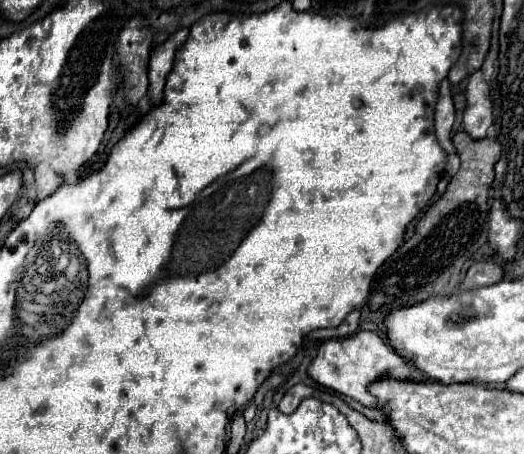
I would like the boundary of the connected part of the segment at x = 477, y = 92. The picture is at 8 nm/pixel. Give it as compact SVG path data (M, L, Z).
M474 72L470 76L468 88L466 88L466 112L464 112L464 130L470 132L472 138L484 138L488 128L494 122L492 116L492 98L490 88L482 76L482 72Z

